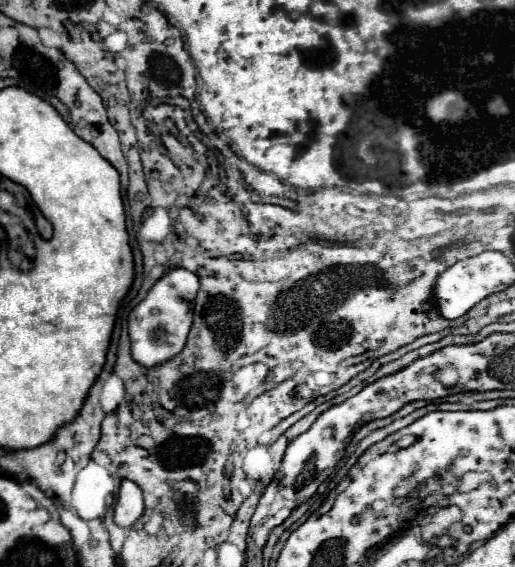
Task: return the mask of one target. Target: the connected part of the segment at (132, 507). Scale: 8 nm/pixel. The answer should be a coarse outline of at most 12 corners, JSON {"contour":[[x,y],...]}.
{"contour":[[122,480],[114,522],[130,528],[144,512],[142,490]]}

